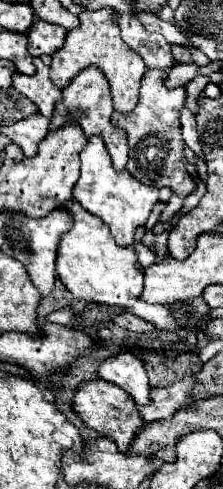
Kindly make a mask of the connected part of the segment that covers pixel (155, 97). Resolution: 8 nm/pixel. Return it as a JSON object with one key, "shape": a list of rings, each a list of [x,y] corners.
{"shape":[[[148,69],[142,77],[140,87],[140,101],[134,111],[130,113],[112,113],[112,121],[126,129],[128,145],[130,145],[130,161],[126,169],[148,185],[156,187],[170,187],[174,193],[190,195],[196,189],[194,179],[186,171],[186,157],[184,157],[184,139],[180,129],[180,109],[186,101],[186,85],[176,89],[166,87],[170,69]]]}

